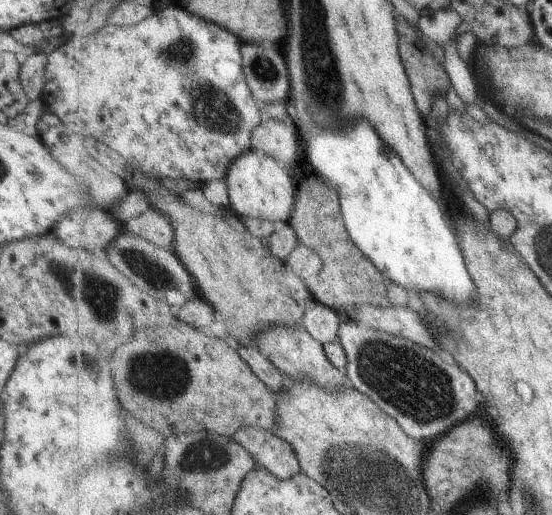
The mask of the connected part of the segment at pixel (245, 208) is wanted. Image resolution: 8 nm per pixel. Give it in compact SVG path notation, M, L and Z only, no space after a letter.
M250 149L232 161L225 181L228 186L229 209L240 221L248 218L269 222L290 223L292 211L297 204L296 187L288 173L280 169L280 163L273 157Z

